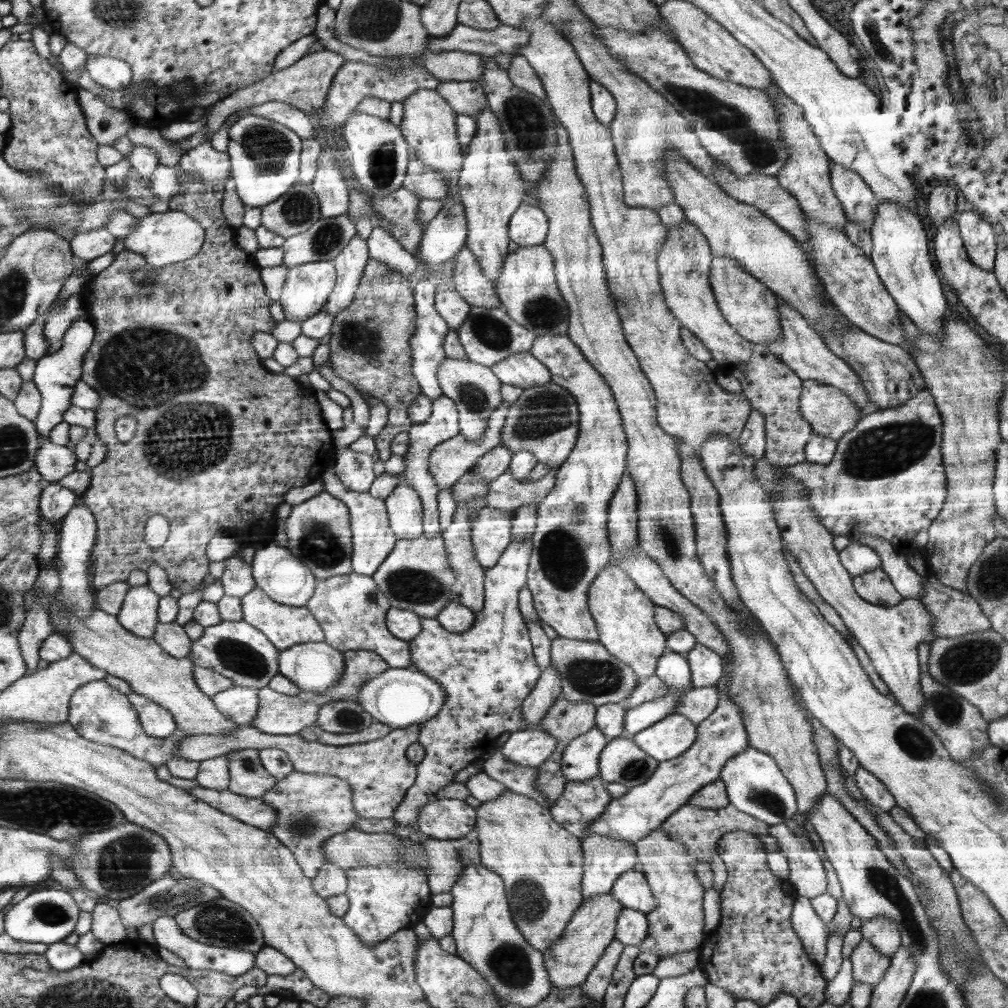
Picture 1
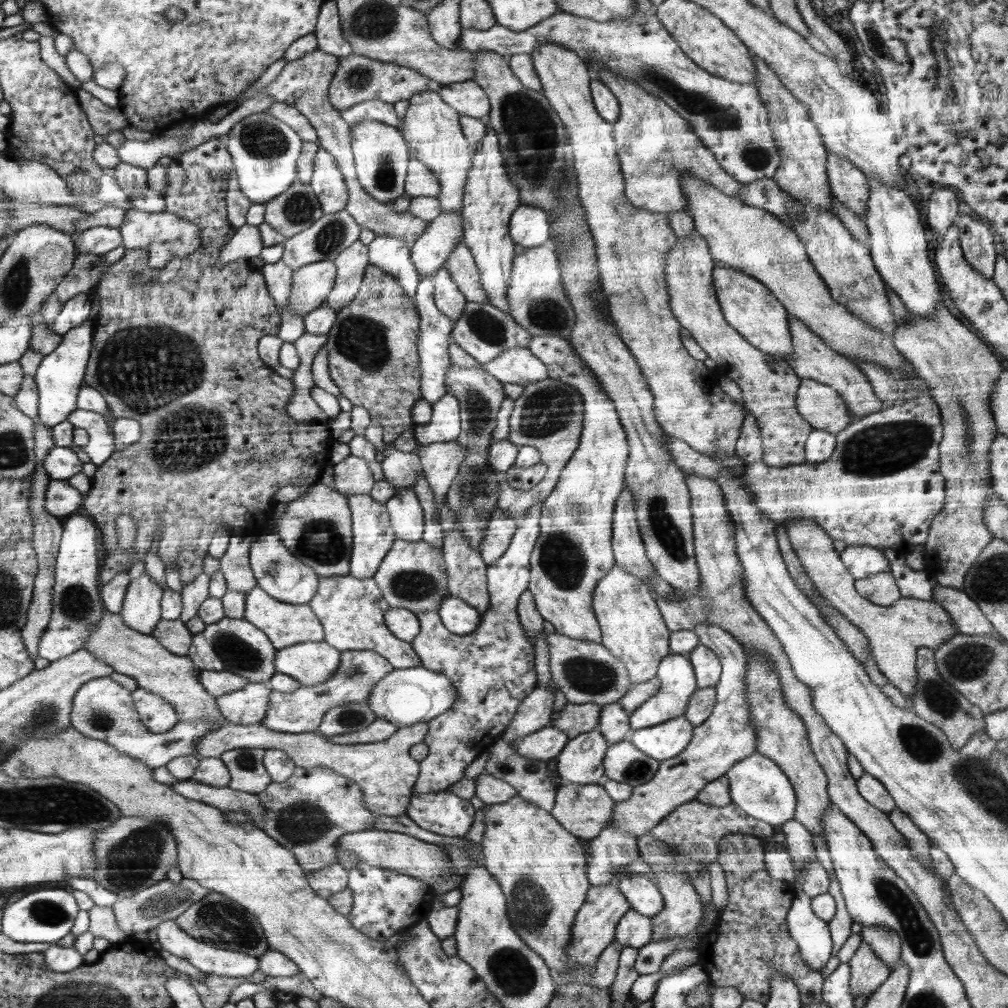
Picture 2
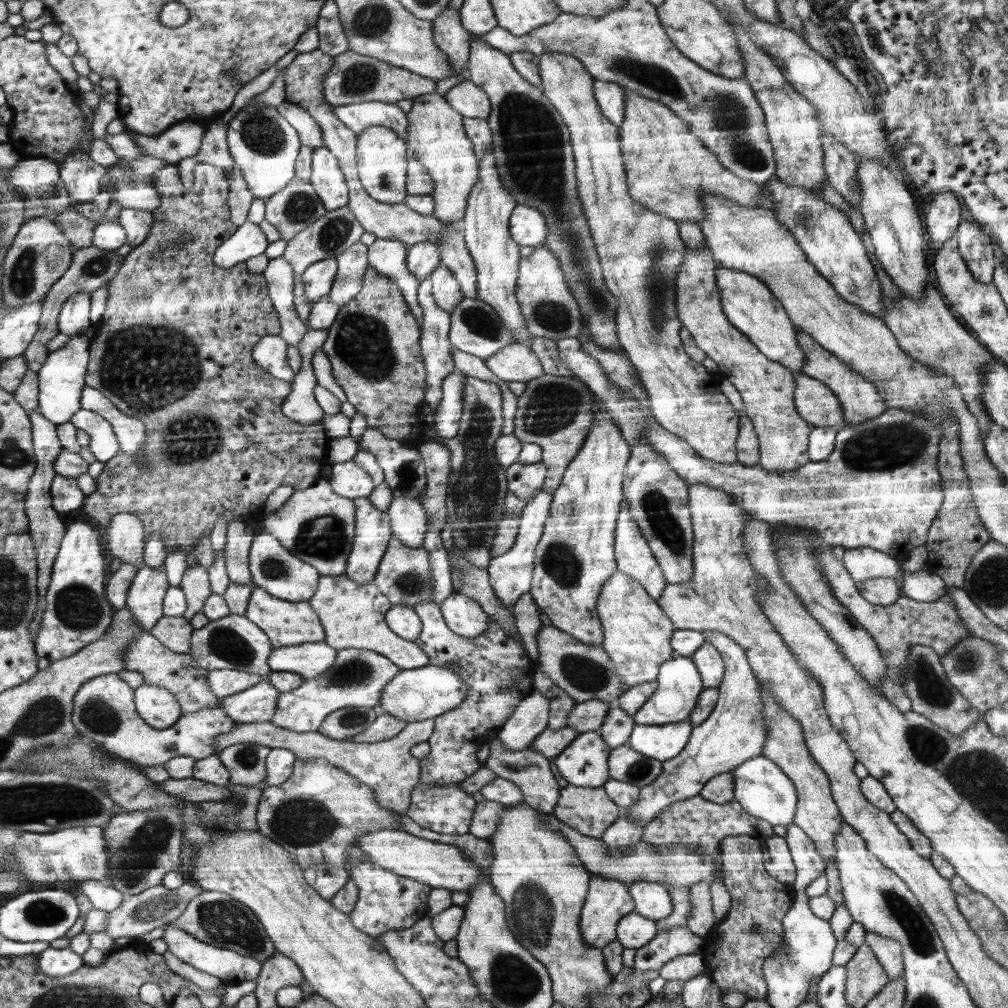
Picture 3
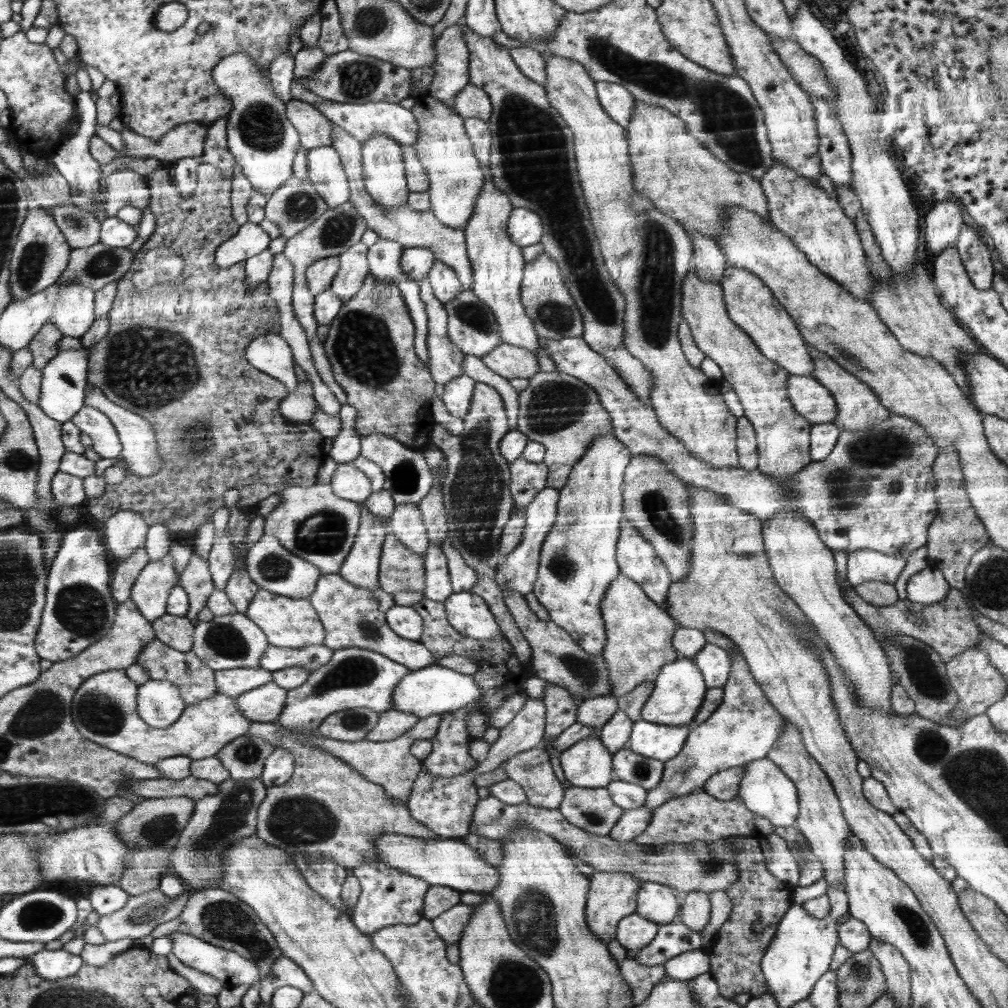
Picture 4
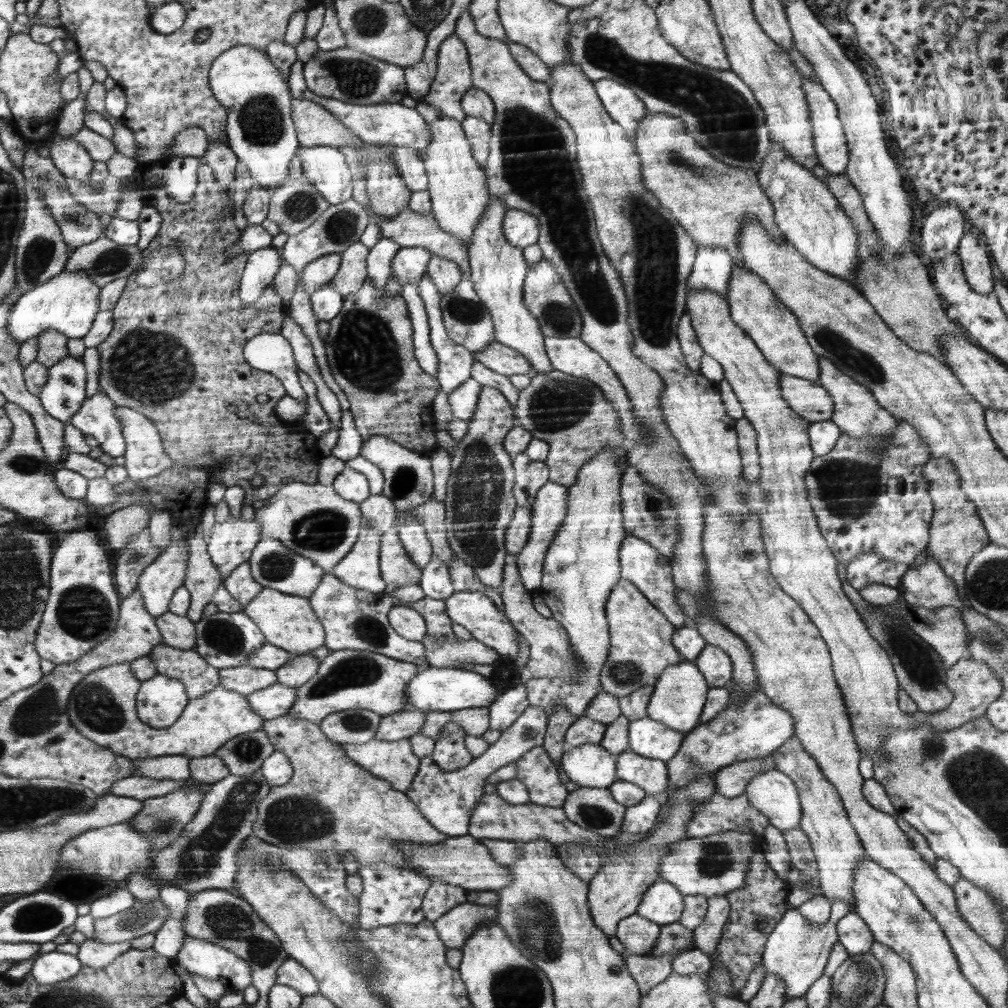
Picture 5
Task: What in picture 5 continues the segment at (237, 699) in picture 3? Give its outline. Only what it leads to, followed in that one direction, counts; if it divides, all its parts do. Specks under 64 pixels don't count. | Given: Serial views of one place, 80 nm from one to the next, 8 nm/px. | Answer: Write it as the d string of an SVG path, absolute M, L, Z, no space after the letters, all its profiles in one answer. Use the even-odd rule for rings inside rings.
M278 682L247 694L251 709L263 720L272 720L284 714L294 704L298 690Z

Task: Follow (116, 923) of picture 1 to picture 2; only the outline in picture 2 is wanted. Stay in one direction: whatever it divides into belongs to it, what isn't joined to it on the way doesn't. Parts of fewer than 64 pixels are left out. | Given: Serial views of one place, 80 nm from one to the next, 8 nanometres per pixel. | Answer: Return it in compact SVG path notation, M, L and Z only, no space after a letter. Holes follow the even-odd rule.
M94 905L89 911L88 932L95 938L106 938L115 945L121 945L128 937L118 926L113 907Z

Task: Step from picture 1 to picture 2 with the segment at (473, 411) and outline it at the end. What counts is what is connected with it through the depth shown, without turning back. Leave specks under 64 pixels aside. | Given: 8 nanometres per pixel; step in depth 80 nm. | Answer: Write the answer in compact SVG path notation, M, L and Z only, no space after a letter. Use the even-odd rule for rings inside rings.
M450 363L445 372L445 387L447 393L460 400L462 432L455 440L467 452L445 500L455 514L456 529L466 542L470 542L470 547L481 554L484 564L490 566L507 552L518 528L518 519L496 506L499 483L505 480L505 474L495 472L488 461L494 430L498 424L497 414L506 400L505 384L482 367L466 368Z

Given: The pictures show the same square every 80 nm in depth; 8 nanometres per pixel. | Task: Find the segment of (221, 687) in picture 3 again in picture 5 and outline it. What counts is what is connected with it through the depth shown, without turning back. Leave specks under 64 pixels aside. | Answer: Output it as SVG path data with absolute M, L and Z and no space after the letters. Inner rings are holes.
M248 665L219 669L219 677L220 686L244 695L262 690L277 682L275 671Z

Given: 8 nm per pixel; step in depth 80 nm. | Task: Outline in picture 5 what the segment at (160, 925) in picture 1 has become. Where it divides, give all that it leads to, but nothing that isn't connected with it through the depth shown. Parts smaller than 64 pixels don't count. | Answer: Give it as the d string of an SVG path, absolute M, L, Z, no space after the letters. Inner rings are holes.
M186 937L177 961L186 971L223 982L228 988L245 989L252 983L248 962L219 943Z

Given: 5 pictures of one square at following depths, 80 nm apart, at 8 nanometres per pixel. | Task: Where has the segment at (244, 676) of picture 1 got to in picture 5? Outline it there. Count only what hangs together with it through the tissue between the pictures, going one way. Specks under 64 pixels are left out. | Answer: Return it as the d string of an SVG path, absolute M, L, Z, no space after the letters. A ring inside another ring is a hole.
M218 611L211 616L202 616L195 623L196 644L194 649L202 655L212 666L222 669L224 667L237 667L247 660L247 656L255 650L259 650L266 643L263 631L249 615L243 611L228 614Z

